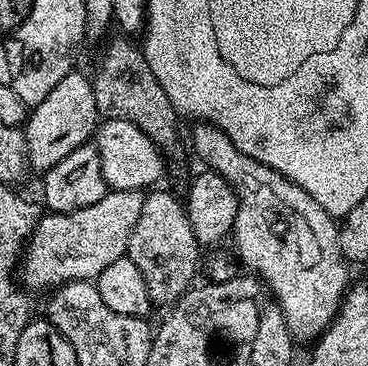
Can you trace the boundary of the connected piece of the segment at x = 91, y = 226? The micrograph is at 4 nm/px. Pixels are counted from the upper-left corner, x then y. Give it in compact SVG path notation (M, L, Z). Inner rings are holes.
M106 191L99 202L91 202L91 206L77 208L74 212L49 212L38 219L33 228L33 234L29 237L29 243L25 245L23 259L19 264L19 272L25 275L25 280L33 288L45 288L48 284L60 285L71 280L96 281L97 276L111 262L115 262L120 256L129 251L129 239L135 230L135 222L139 222L139 210L143 210L145 196L141 192L115 192Z

